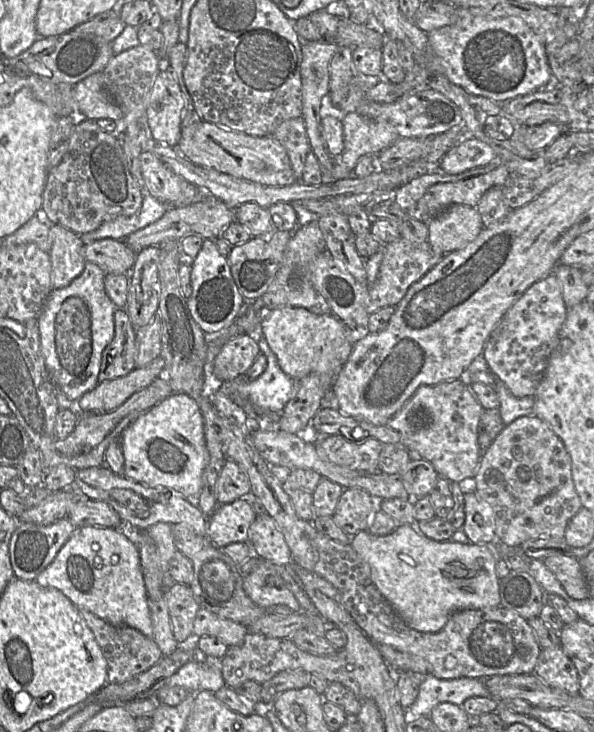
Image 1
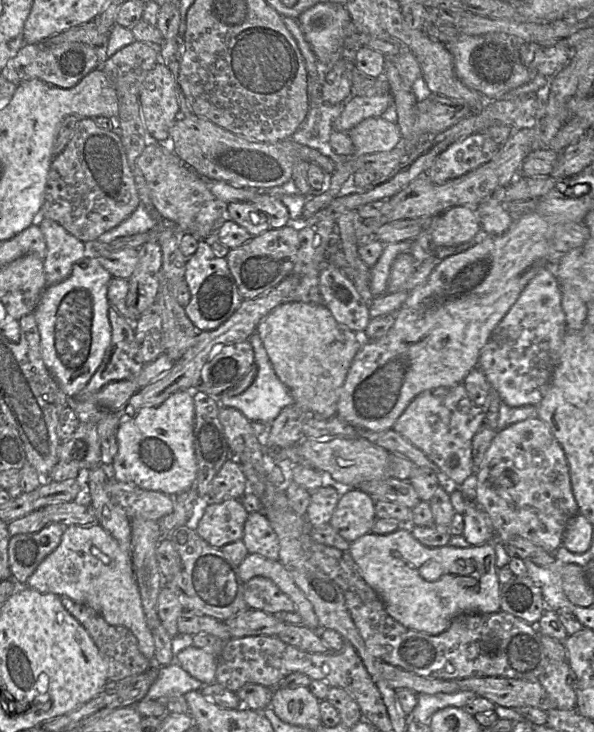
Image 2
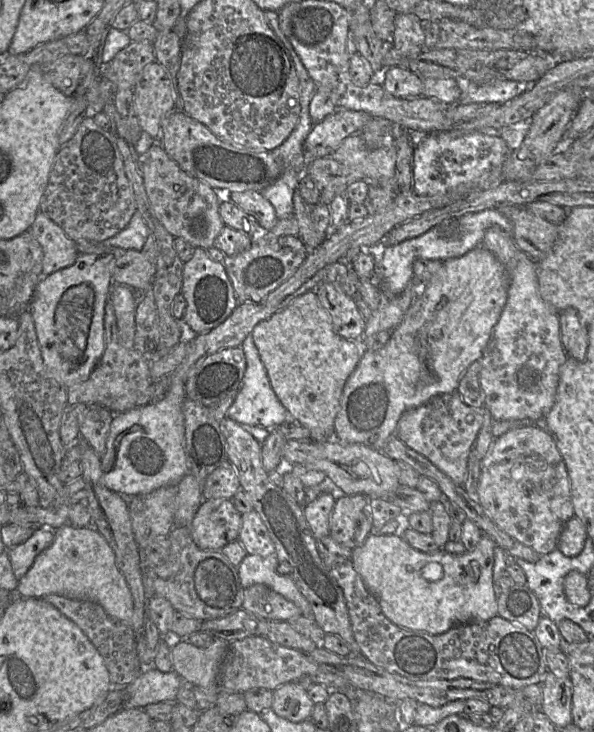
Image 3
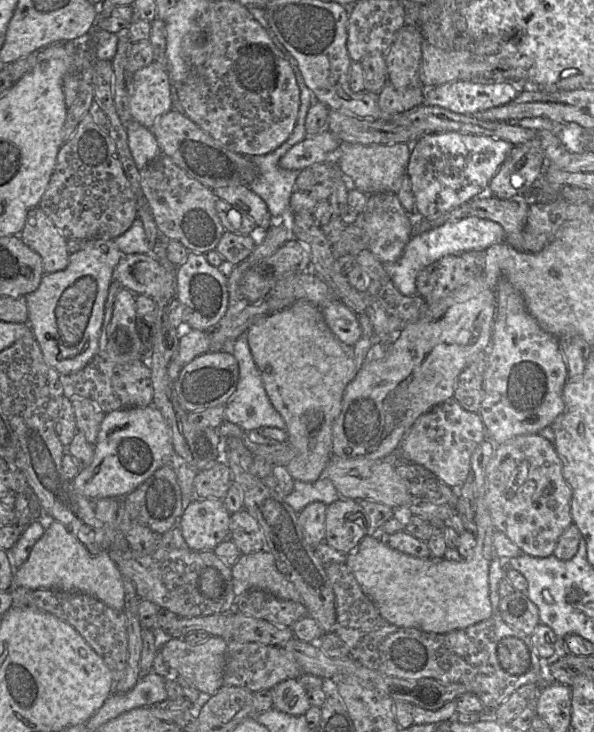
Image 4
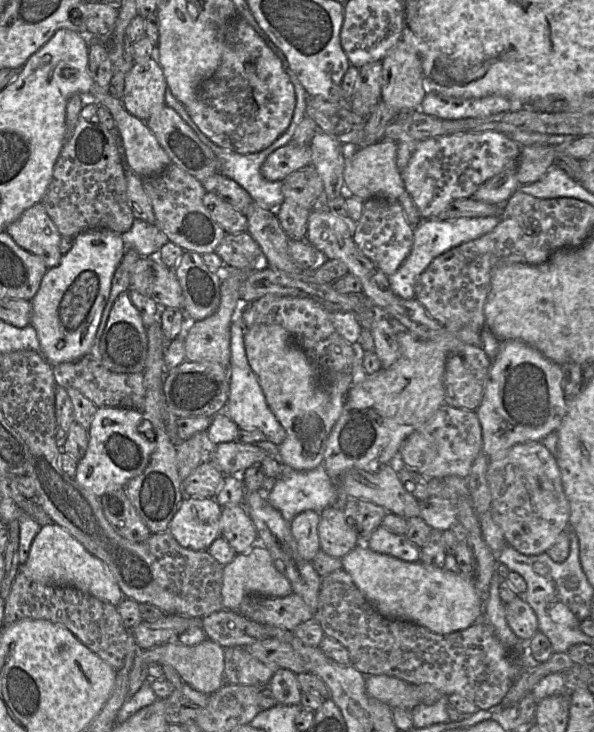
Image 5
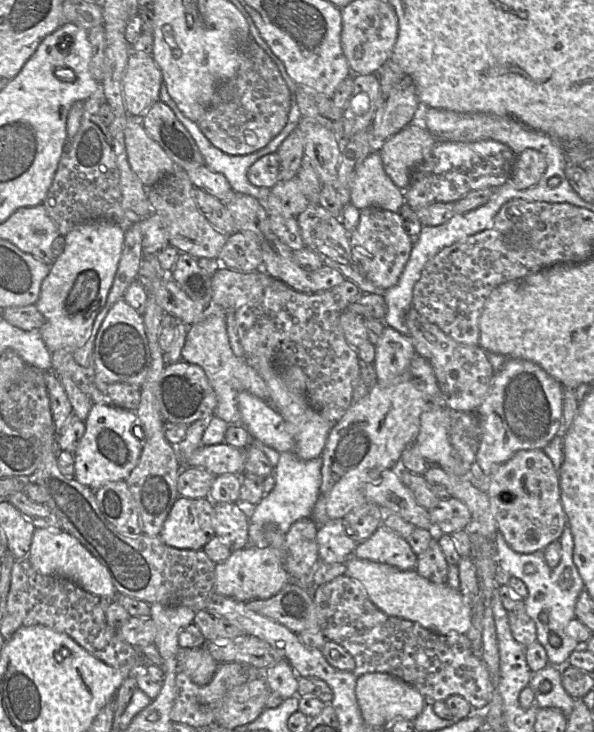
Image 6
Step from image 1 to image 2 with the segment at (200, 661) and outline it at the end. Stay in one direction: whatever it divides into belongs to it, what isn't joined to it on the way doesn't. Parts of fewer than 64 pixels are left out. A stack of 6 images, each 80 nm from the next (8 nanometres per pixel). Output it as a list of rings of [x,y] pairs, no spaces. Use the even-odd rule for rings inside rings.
[[[171,663],[159,668],[158,678],[143,700],[164,701],[190,691],[200,690],[204,686],[206,684],[192,677],[178,663]]]

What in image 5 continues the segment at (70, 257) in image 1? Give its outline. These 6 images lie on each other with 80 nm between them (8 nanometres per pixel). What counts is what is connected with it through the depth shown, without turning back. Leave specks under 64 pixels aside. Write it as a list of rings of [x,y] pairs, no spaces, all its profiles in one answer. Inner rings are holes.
[[[42,203],[28,208],[5,232],[23,249],[40,256],[48,268],[59,264],[62,235],[47,214]]]

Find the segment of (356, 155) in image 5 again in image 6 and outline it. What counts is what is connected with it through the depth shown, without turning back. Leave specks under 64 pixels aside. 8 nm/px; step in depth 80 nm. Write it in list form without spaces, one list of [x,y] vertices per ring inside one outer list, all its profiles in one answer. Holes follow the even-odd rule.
[[[379,150],[372,151],[357,169],[350,189],[351,203],[359,210],[379,207],[400,212],[404,191],[385,173]]]

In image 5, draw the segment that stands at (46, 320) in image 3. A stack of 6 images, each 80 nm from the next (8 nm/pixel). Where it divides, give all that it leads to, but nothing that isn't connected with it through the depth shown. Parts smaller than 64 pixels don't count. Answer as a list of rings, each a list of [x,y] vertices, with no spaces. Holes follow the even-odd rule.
[[[96,229],[79,233],[73,238],[71,249],[62,255],[59,264],[48,268],[40,287],[30,300],[31,326],[37,332],[41,354],[51,364],[74,361],[84,356],[92,347],[103,309],[107,303],[112,278],[125,253],[121,234],[111,230]]]

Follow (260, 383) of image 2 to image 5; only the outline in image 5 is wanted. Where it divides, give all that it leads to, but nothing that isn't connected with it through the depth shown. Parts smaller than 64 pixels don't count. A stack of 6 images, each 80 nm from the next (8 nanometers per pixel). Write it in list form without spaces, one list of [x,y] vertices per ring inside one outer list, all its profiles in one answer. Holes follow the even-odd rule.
[[[239,310],[233,313],[230,324],[230,393],[227,402],[219,413],[229,417],[240,429],[246,431],[260,430],[266,436],[267,441],[279,446],[285,439],[285,430],[270,410],[257,377],[249,366],[244,348],[244,331]]]

